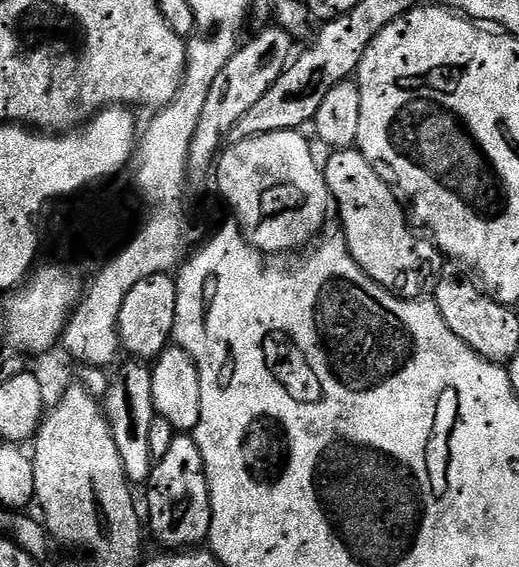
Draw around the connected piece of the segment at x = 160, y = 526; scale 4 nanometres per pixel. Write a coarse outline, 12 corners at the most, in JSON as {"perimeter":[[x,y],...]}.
{"perimeter":[[177,434],[155,460],[146,519],[165,548],[212,530],[200,444]]}

